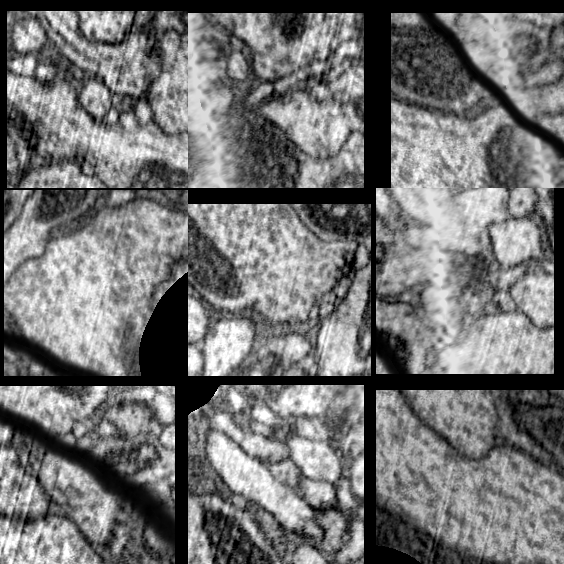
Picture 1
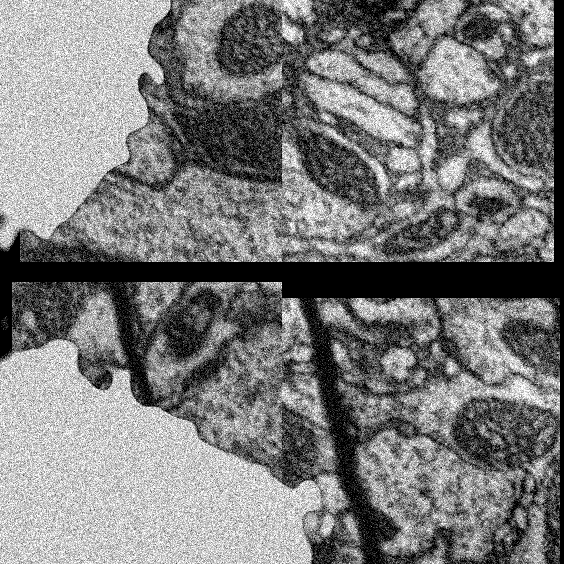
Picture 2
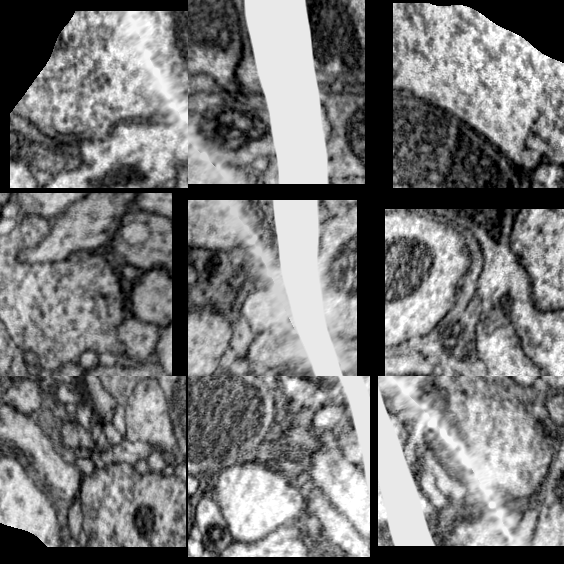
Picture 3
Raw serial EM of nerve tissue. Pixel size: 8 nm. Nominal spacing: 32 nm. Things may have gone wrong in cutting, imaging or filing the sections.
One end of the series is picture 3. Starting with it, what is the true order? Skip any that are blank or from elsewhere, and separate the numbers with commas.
3, 2, 1

